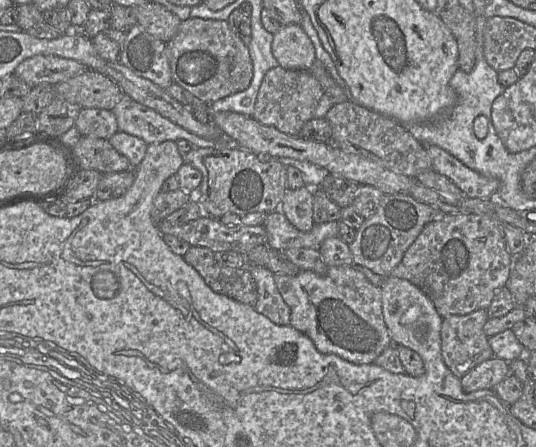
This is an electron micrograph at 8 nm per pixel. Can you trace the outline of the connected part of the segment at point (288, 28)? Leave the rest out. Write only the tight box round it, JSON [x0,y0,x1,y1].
[271,24,316,70]

